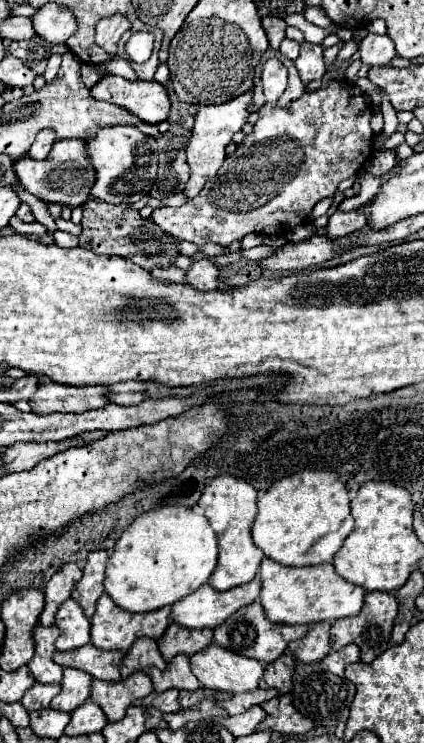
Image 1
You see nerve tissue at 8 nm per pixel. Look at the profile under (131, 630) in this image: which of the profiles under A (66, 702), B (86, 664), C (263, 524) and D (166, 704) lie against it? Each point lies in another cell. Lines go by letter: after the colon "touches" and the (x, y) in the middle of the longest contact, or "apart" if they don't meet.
A: apart
B: touches (106, 649)
C: apart
D: apart

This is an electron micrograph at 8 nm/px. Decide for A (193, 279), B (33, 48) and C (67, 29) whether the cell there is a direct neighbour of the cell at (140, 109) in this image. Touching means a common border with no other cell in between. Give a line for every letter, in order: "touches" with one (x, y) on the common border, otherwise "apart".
A: apart
B: apart
C: apart

